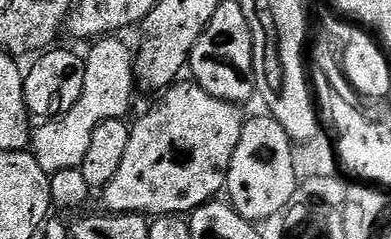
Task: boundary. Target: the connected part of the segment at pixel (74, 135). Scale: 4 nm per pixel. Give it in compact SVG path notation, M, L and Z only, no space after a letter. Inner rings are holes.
M108 34L96 39L85 52L85 86L81 98L65 115L54 120L42 121L32 131L29 151L41 162L41 170L49 174L70 174L82 169L85 154L89 151L89 142L93 139L93 130L101 122L122 120L131 108L131 99L137 93L135 79L136 53L118 35Z

